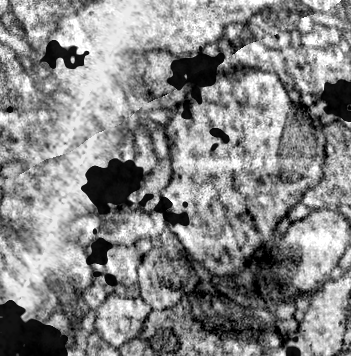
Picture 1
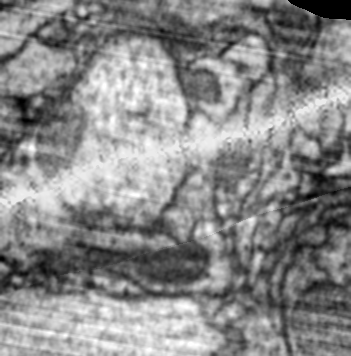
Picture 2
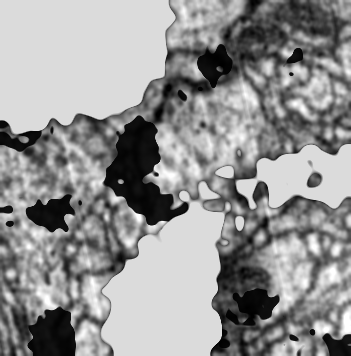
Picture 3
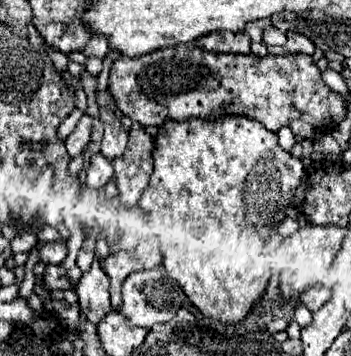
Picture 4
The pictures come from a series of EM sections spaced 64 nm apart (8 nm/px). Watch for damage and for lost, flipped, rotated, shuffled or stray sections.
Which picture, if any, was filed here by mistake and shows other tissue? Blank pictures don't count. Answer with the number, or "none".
none

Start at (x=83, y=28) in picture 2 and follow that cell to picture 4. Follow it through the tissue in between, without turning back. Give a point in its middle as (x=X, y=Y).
(x=314, y=299)

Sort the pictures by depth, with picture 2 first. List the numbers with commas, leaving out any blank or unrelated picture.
2, 4, 1, 3

